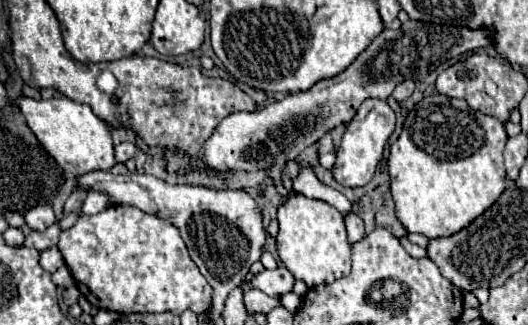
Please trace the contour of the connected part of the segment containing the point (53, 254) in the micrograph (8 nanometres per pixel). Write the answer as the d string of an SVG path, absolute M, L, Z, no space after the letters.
M52 247L52 249L48 249L48 251L42 251L40 259L42 259L40 265L42 265L46 271L50 271L50 273L58 271L58 269L64 265L64 259L62 259L62 255L60 255L60 251L58 251L56 247Z

